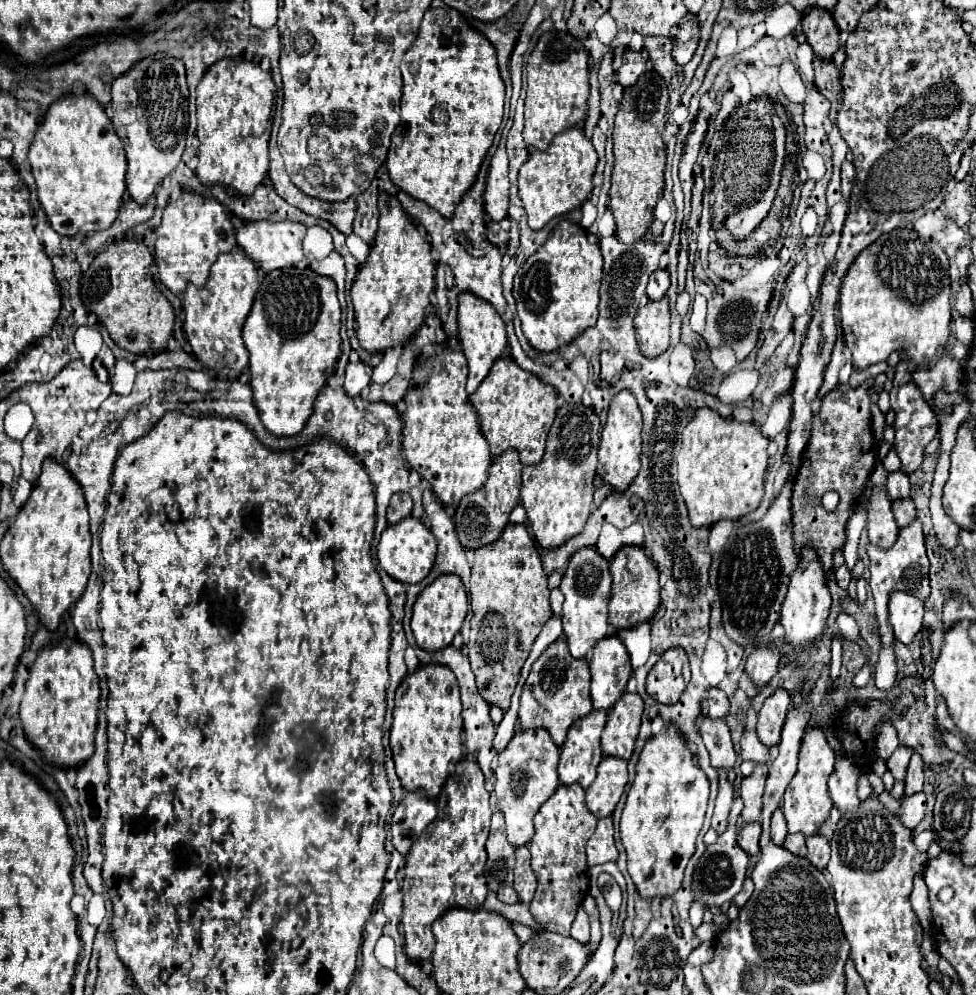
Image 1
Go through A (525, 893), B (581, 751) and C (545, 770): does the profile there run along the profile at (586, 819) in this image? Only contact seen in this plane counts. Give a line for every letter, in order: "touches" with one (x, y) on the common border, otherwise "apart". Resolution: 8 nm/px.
A: touches (533, 873)
B: touches (573, 783)
C: touches (537, 811)

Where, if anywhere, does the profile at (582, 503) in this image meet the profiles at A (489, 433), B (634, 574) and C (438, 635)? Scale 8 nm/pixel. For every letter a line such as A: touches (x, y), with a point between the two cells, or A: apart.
A: touches (545, 441)
B: apart
C: apart

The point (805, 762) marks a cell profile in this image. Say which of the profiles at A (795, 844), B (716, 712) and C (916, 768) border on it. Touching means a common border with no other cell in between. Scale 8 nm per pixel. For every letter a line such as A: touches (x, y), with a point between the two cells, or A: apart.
A: touches (799, 833)
B: apart
C: apart

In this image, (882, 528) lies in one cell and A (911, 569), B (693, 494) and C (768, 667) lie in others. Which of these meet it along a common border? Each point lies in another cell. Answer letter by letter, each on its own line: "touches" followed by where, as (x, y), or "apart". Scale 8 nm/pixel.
A: touches (890, 547)
B: apart
C: apart

